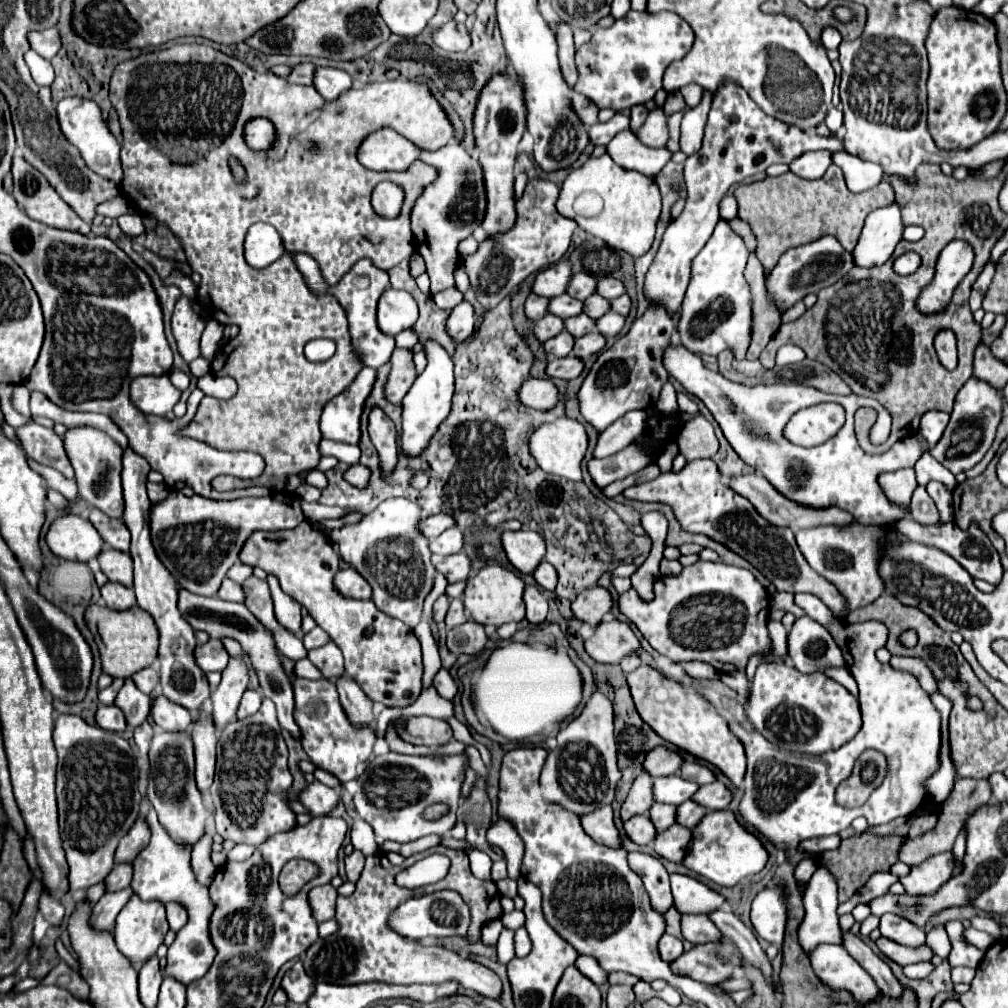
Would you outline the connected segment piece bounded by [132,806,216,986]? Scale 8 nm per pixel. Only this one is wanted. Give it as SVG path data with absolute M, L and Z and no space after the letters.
M148 806L146 824L150 826L152 838L150 844L136 856L134 860L134 878L132 878L132 890L142 896L142 900L159 900L164 905L168 902L180 902L188 912L188 924L178 930L178 936L174 944L168 948L168 964L164 968L164 976L172 976L174 980L180 980L180 984L188 986L190 982L202 978L208 968L212 966L212 960L216 956L216 948L210 940L208 924L212 916L212 900L208 896L208 888L198 884L192 868L190 868L190 848L178 846L166 830L156 820L156 812L152 806Z

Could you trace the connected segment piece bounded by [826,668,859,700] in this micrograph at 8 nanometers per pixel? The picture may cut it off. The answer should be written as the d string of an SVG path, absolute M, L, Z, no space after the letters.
M828 668L826 670L826 676L830 676L832 680L840 682L844 688L848 688L848 692L852 692L859 699L858 686L856 686L856 680L852 678L852 674L848 672L848 668Z

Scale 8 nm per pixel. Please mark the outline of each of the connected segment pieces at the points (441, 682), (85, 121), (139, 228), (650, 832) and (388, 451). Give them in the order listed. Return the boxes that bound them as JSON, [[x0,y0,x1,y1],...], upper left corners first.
[[432,668,458,700],[56,98,122,184],[118,214,146,236],[624,814,656,844],[368,406,398,472]]

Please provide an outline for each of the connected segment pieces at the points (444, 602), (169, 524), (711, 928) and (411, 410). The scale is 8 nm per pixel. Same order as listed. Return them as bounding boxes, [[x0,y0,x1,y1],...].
[[432,596,448,622],[150,492,304,596],[682,914,722,944],[400,340,454,456]]

